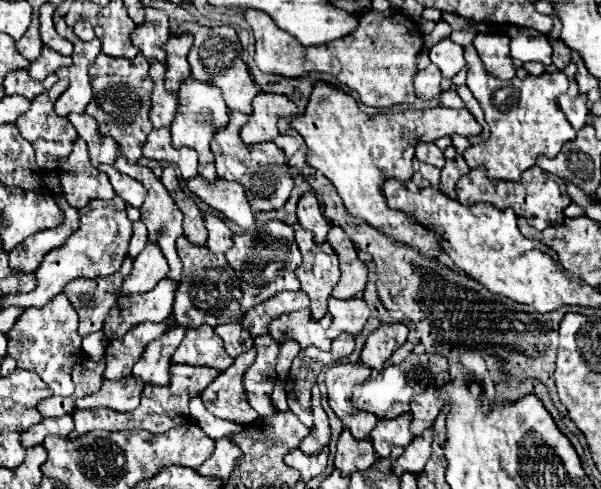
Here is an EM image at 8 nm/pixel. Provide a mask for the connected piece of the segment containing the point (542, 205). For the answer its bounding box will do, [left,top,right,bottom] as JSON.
[458,167,572,231]

